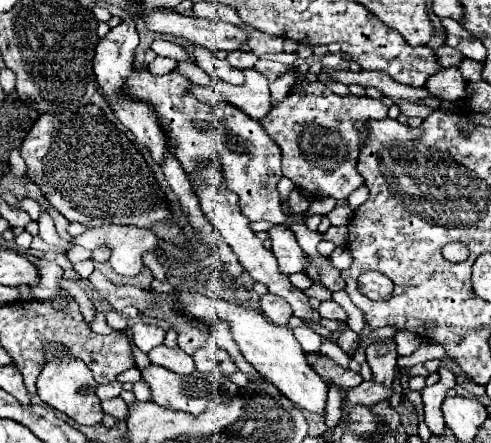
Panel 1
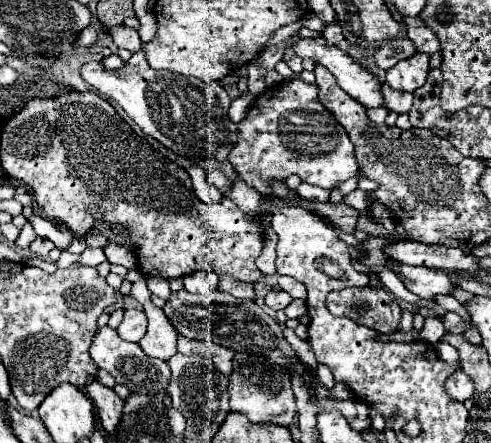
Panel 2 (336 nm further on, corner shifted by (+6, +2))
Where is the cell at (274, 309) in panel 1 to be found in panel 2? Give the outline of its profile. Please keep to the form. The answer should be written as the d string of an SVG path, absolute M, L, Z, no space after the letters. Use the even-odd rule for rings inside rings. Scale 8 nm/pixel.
M272 290L272 292L266 294L264 302L266 302L266 306L270 306L272 310L284 310L284 308L292 302L292 298L290 298L290 294L286 294L284 290Z

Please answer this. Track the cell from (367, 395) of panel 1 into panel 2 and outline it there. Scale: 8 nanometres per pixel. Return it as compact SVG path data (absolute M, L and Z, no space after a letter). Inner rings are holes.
M458 370L450 376L450 382L446 382L446 390L458 402L464 402L466 398L470 398L474 394L474 382L468 374L464 374L464 370Z

